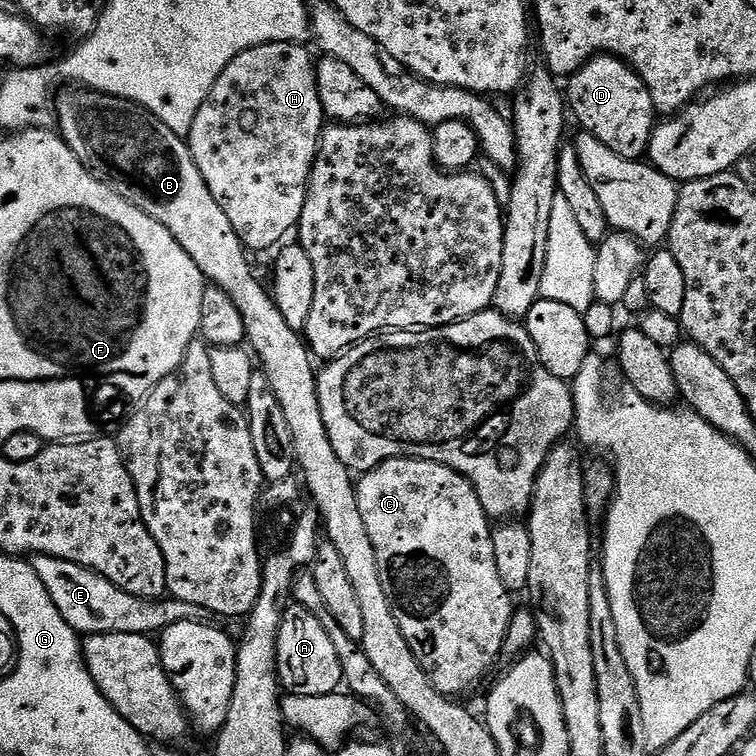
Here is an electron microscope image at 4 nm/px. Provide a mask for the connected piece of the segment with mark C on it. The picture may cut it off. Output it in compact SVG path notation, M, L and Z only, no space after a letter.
M397 458L363 473L356 484L358 510L362 510L362 522L366 522L366 534L370 534L370 542L374 542L374 554L378 554L378 574L382 574L382 586L386 590L386 598L390 598L390 606L394 610L394 618L398 618L398 626L402 626L402 634L406 642L410 642L410 650L414 650L414 658L428 671L434 686L444 696L455 697L455 692L464 692L471 684L476 684L492 668L496 659L501 659L506 630L510 630L510 618L514 611L513 593L502 586L502 578L498 578L498 562L494 562L494 542L492 541L493 525L488 515L482 510L482 502L474 490L474 486L465 476L452 468L442 466L433 460L413 460Z

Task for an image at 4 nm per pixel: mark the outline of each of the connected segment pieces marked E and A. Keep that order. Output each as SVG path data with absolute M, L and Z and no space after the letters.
M32 556L30 563L34 574L42 578L42 586L46 586L46 594L50 594L50 602L58 606L58 614L66 618L66 622L77 634L85 637L93 634L159 634L171 624L178 622L201 622L209 619L209 612L202 606L194 606L190 602L182 602L171 598L147 600L134 594L126 594L124 588L114 586L102 574L89 568L78 566L74 562L66 562L53 556Z
M298 603L285 608L276 647L276 674L288 694L330 694L341 687L342 666L330 637L318 618Z

